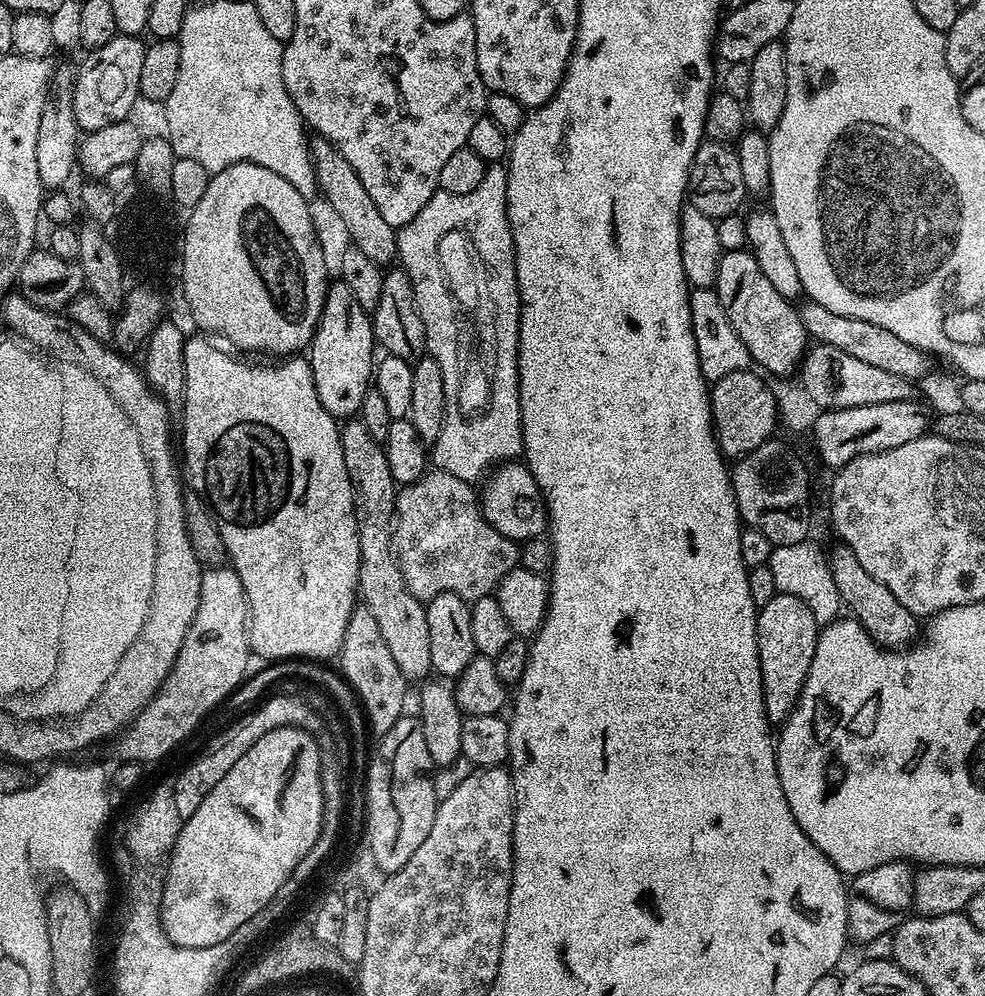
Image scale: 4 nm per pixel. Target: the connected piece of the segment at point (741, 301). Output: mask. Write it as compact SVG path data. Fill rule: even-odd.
M751 251L724 252L720 257L718 278L714 285L722 310L730 318L730 326L746 342L746 350L765 373L788 376L799 369L810 344L808 331L800 320L797 305L774 290L774 285L759 269Z

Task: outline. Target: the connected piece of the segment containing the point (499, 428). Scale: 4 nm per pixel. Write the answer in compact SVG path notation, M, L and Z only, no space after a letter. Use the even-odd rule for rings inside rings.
M500 340L495 342L495 392L490 393L487 407L469 418L459 408L454 408L454 402L450 398L450 402L446 402L442 430L436 441L430 445L430 464L435 471L454 474L454 478L469 482L483 481L497 466L515 461L524 451L518 364L512 364L512 344L500 344ZM504 348L508 348L508 352L504 352Z

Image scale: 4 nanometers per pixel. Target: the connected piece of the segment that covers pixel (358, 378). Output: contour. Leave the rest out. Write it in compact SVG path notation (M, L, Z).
M342 282L329 283L320 321L312 335L306 359L312 365L318 402L322 402L322 406L326 406L332 416L352 418L359 413L362 398L366 398L374 380L372 348L374 349L374 337L370 313L358 306L358 298L354 298L350 286Z

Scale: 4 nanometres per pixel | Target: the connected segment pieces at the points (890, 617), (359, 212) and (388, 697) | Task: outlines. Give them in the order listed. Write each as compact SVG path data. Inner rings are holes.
M843 542L837 545L833 552L827 553L827 557L834 574L834 586L838 586L841 605L847 611L848 608L852 611L849 613L881 647L900 650L911 645L921 635L921 621L910 610L906 610L906 606L902 606L902 602L898 602L898 598L894 598L894 594L890 594L890 590L886 590L886 586L882 586L878 578L874 578L874 574L862 570L862 562L854 558L854 550L850 550Z
M317 135L309 141L309 152L315 168L319 195L321 197L324 195L328 199L329 206L336 211L337 218L344 223L344 228L348 231L349 238L352 239L349 240L351 247L362 250L362 254L366 254L370 262L381 266L391 265L397 259L397 229L392 228L390 222L384 221L382 213L378 211L378 206L374 206L370 194L366 194L366 186L362 186L350 162L338 153L337 148L330 141Z
M357 606L352 609L350 622L346 622L346 634L342 638L338 663L339 671L356 693L363 709L367 731L376 738L384 736L390 726L394 726L394 722L405 715L404 695L410 688L410 681L402 674L402 670L398 670L398 665L378 630L378 622L368 608Z

